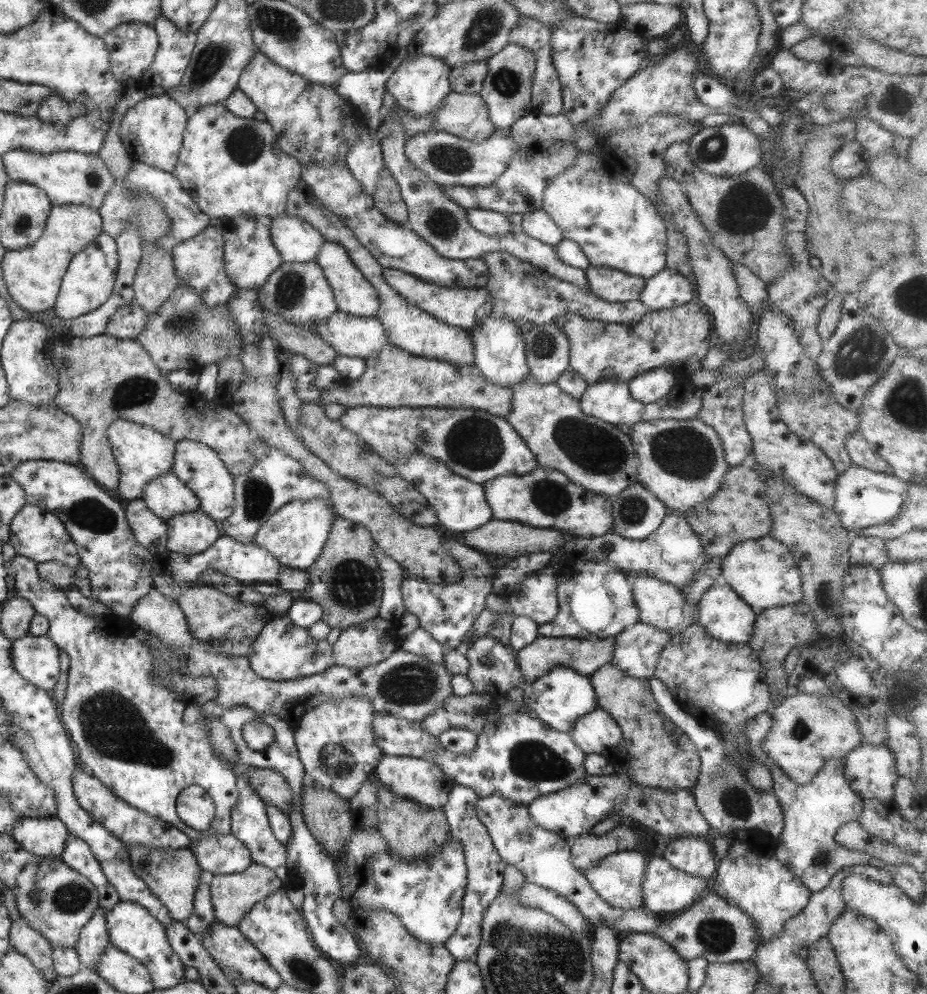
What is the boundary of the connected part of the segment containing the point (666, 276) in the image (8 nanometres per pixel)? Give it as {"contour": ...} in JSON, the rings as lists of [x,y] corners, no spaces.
{"contour":[[[668,268],[645,279],[640,301],[650,312],[670,310],[695,300],[691,282],[677,271]]]}

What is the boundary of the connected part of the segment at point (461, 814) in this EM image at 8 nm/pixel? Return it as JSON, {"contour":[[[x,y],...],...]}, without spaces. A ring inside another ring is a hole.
{"contour":[[[454,784],[448,803],[443,807],[451,830],[450,836],[462,845],[465,865],[467,866],[467,885],[462,899],[463,914],[456,932],[444,944],[457,961],[472,961],[477,958],[477,950],[481,943],[481,925],[482,920],[484,920],[484,912],[490,908],[492,900],[499,895],[503,885],[503,874],[507,867],[507,864],[494,848],[487,828],[478,819],[476,813],[478,800],[479,798],[470,788]]]}

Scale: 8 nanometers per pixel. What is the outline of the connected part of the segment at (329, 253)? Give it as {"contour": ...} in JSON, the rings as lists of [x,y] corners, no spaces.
{"contour":[[[326,240],[316,262],[322,267],[328,284],[332,287],[337,311],[356,317],[376,317],[379,308],[378,292],[349,259],[346,249],[334,241]]]}

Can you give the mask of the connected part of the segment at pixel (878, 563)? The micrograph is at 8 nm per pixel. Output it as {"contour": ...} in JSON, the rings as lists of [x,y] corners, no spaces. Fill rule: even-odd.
{"contour":[[[876,536],[852,537],[849,562],[854,565],[870,565],[880,570],[889,560],[885,541]]]}

